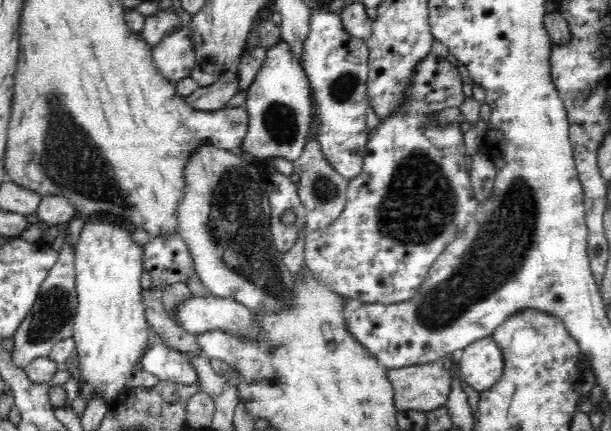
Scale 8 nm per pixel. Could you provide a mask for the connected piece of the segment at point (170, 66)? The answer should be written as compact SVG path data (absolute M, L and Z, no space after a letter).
M186 25L179 26L150 49L159 74L174 84L190 75L195 66L194 47Z

